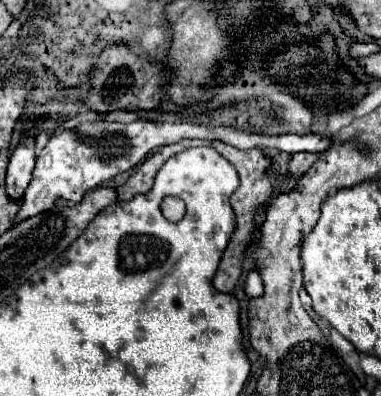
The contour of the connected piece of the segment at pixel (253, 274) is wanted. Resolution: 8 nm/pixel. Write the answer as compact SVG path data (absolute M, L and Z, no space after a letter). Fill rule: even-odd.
M251 270L245 278L245 294L249 298L257 298L263 294L263 282L261 282L261 276L257 270Z

